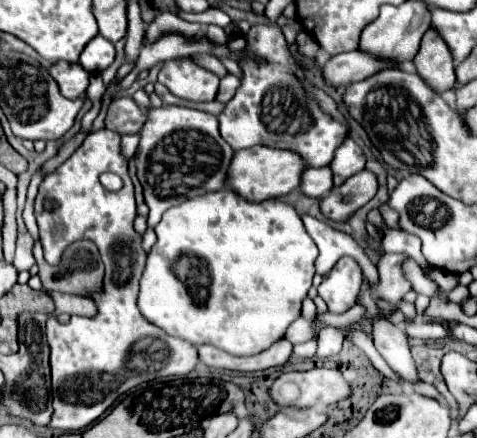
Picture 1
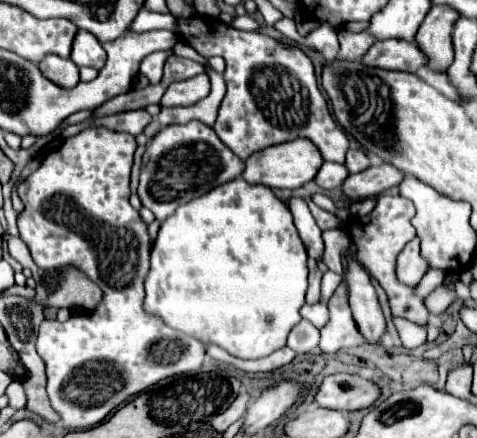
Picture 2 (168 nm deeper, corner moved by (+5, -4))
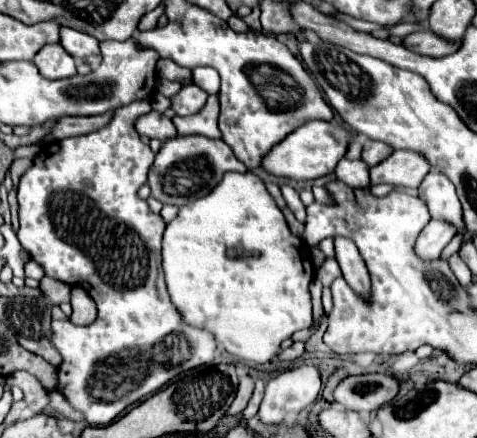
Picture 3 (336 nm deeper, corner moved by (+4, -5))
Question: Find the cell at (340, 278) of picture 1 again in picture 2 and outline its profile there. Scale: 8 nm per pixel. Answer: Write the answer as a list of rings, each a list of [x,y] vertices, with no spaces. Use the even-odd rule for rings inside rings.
[[[312,304],[312,306],[302,306],[300,310],[302,318],[310,320],[316,328],[322,328],[328,322],[328,306],[326,304]]]

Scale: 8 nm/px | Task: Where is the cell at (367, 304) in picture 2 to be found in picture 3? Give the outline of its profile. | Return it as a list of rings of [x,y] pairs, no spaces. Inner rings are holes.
[[[333,237],[333,241],[335,241],[335,259],[343,271],[345,281],[359,295],[367,295],[367,291],[371,289],[371,279],[355,243],[351,243],[351,239],[345,237]]]

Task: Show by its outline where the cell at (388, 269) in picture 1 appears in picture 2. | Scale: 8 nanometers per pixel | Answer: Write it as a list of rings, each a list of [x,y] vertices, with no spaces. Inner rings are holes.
[[[414,238],[398,254],[396,274],[398,274],[398,282],[402,282],[406,286],[416,286],[428,270],[428,264],[420,256],[420,246],[418,244],[420,244],[420,240]]]

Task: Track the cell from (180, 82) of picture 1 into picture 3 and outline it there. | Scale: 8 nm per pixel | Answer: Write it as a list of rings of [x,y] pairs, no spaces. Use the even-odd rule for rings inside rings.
[[[187,85],[181,89],[179,95],[175,95],[171,99],[171,109],[177,115],[195,115],[203,109],[203,103],[207,101],[207,93],[203,89],[199,89],[197,85]]]

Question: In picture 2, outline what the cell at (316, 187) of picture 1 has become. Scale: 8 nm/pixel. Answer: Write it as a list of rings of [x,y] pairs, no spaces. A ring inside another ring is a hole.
[[[324,162],[318,170],[318,174],[314,176],[314,182],[324,188],[324,190],[332,190],[338,188],[348,176],[348,170],[344,164],[334,164],[334,162]]]

